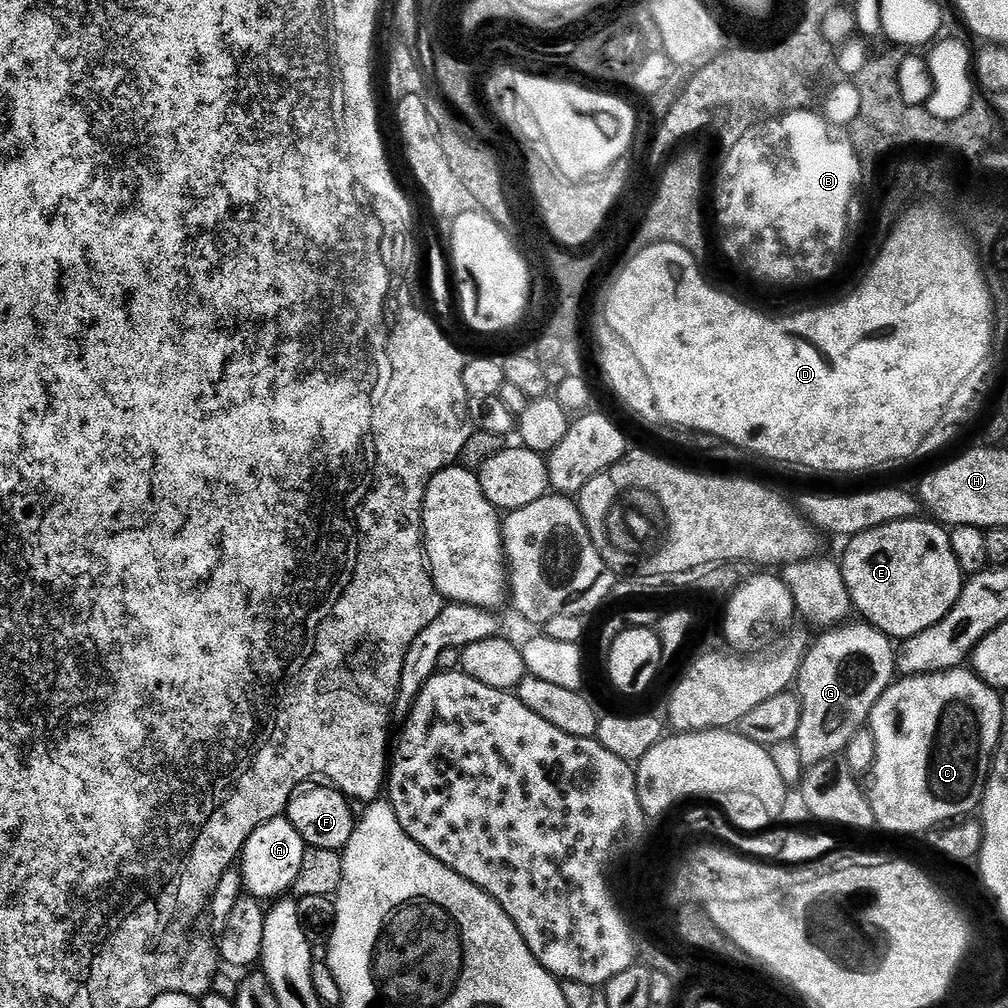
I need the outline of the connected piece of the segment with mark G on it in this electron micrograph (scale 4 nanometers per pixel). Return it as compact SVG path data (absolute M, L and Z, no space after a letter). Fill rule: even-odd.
M848 622L825 631L823 633L825 636L807 649L800 665L798 673L798 685L800 684L801 688L799 688L800 721L794 741L800 752L802 765L806 768L820 761L839 757L851 741L856 739L857 732L869 723L873 706L898 676L898 648L892 637L867 622L852 623Z

